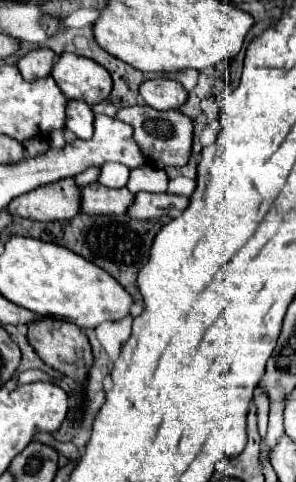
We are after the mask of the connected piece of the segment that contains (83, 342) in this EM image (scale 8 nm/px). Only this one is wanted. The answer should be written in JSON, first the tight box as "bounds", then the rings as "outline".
{"bounds":[28,318,92,384],"outline":[[[38,318],[38,322],[34,322],[34,326],[28,326],[28,342],[48,366],[74,378],[78,384],[86,378],[86,374],[92,366],[92,350],[90,350],[88,338],[72,322],[54,320],[54,318]]]}

